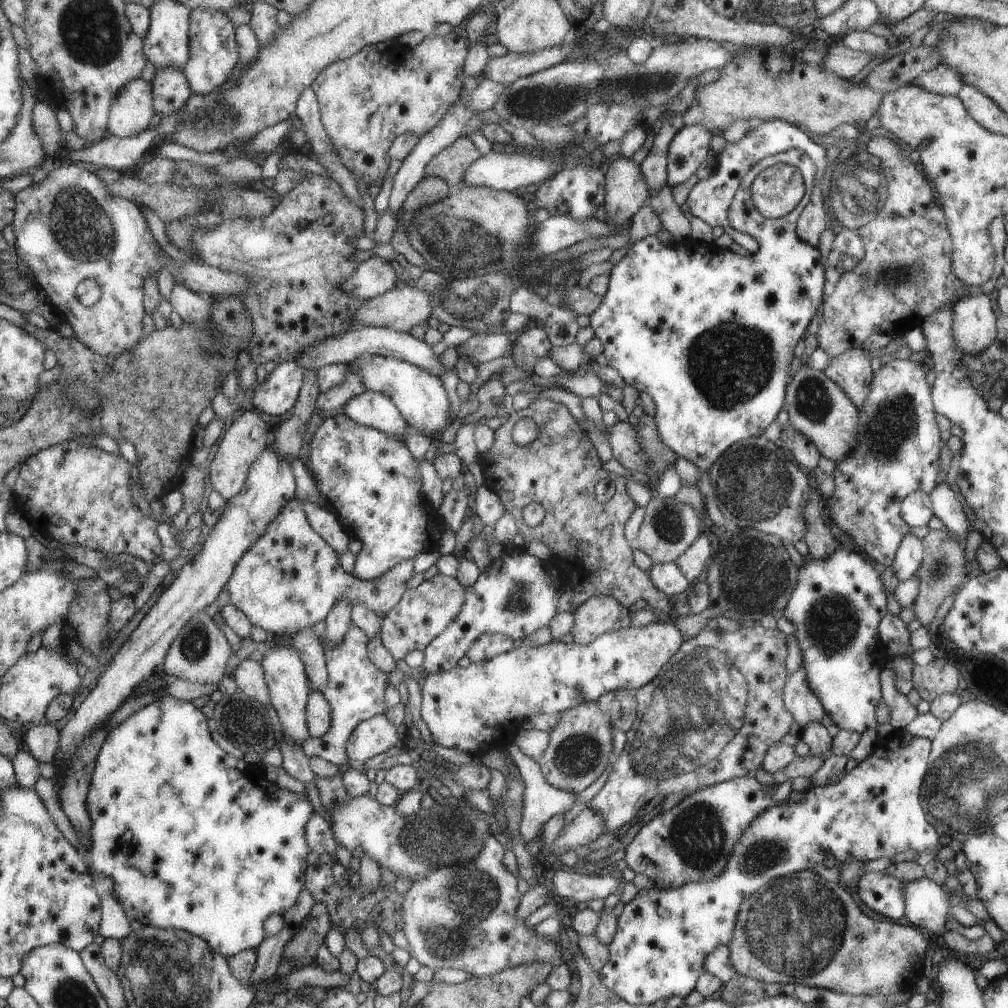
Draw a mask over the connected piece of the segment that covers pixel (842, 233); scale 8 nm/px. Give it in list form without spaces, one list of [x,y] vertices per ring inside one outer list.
[[[839,227],[830,254],[827,256],[829,266],[842,274],[852,270],[864,255],[864,243],[857,231]]]

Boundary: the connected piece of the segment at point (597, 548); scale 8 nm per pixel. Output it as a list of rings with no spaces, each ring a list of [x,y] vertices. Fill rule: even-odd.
[[[549,398],[534,399],[529,407],[519,411],[512,411],[503,420],[503,423],[495,429],[494,444],[484,454],[481,454],[480,463],[483,472],[484,484],[490,487],[501,500],[506,511],[511,512],[517,524],[517,530],[521,533],[525,541],[536,540],[544,542],[551,550],[552,556],[556,556],[558,566],[567,575],[569,582],[567,585],[574,587],[574,598],[571,612],[576,612],[582,603],[590,597],[596,595],[610,595],[619,599],[621,603],[631,611],[633,603],[637,600],[646,600],[648,607],[658,613],[663,619],[679,619],[674,607],[670,604],[667,594],[655,587],[654,581],[649,572],[642,572],[632,558],[632,548],[628,546],[624,538],[624,524],[628,522],[630,514],[634,512],[636,503],[630,498],[626,490],[628,475],[621,477],[602,468],[602,460],[596,454],[596,448],[592,446],[588,434],[576,422],[568,407],[562,402],[555,402]],[[524,417],[530,417],[537,424],[538,436],[530,442],[528,446],[520,446],[514,442],[512,429],[513,426]],[[608,478],[615,484],[615,494],[607,503],[600,503],[596,500],[594,487],[599,480]],[[586,490],[588,495],[582,496],[581,492]],[[530,503],[541,504],[546,511],[544,520],[539,525],[531,527],[523,519],[523,508]]]

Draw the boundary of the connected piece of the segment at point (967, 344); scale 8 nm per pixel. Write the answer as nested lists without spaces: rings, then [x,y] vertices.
[[[986,293],[956,301],[951,317],[953,337],[962,355],[978,355],[997,337],[996,314]]]

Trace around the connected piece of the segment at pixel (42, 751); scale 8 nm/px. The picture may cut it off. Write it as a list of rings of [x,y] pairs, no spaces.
[[[43,723],[30,727],[27,744],[32,754],[42,763],[57,765],[61,747],[61,730],[55,724]]]

